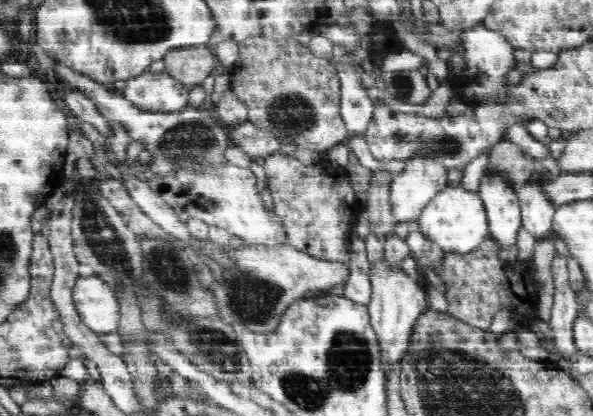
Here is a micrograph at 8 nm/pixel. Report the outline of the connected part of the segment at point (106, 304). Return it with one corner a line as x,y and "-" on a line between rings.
97,275
80,277
72,296
82,322
92,332
108,334
117,330
121,307
112,285

